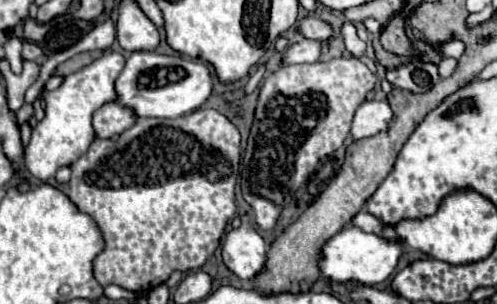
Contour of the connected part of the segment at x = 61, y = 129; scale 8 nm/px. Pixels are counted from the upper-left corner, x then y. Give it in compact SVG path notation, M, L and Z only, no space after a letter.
M105 51L99 59L83 69L67 75L63 83L45 95L45 117L33 129L29 147L25 149L25 165L33 177L47 181L55 177L55 171L63 165L75 163L95 139L91 117L95 109L115 101L115 81L123 71L125 59L121 53Z

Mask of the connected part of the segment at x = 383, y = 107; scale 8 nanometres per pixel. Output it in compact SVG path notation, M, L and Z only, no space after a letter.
M365 101L353 119L353 127L351 127L351 135L355 141L365 139L365 137L373 137L375 133L381 133L383 129L387 129L389 121L391 121L393 113L387 101Z

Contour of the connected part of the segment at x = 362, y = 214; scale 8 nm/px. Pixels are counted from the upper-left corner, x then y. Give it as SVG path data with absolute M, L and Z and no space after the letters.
M359 211L357 215L355 215L355 219L351 221L355 227L359 227L359 229L363 229L363 231L367 231L367 233L381 233L383 229L385 229L385 225L375 217L375 215L371 215L369 211Z

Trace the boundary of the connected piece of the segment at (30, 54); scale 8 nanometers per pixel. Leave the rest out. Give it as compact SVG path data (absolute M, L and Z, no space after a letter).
M23 41L23 59L39 59L43 55L43 51L41 51L41 47L37 45L37 43L33 43L33 41Z

